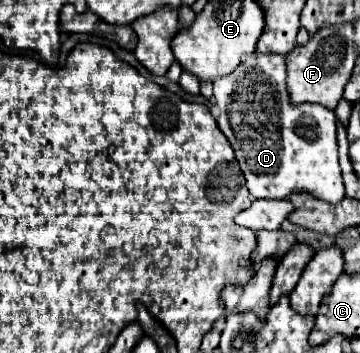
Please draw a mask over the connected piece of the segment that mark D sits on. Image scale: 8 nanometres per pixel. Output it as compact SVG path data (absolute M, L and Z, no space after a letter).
M260 52L244 56L236 72L214 80L214 102L220 108L218 128L236 152L236 160L246 176L246 186L252 198L288 198L294 190L300 190L336 204L344 198L344 184L338 166L336 116L332 110L320 108L320 104L292 104L288 100L286 76L284 56L260 56Z

